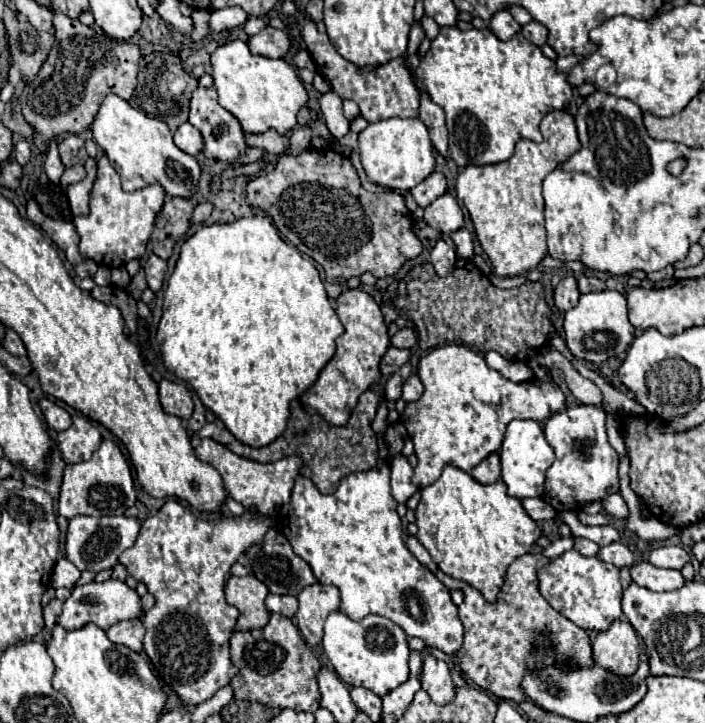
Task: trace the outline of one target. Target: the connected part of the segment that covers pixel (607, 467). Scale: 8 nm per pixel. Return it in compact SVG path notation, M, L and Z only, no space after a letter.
M580 404L580 406L568 408L564 412L556 412L552 418L546 420L544 434L546 434L548 444L554 448L556 460L546 470L546 488L544 488L542 498L556 512L580 510L582 506L586 506L590 502L604 500L608 494L618 492L618 454L616 454L616 450L610 446L610 442L606 438L606 412L604 412L604 408Z

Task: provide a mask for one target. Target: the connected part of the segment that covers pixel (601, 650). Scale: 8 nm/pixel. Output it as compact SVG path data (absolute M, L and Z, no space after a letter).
M616 620L592 642L594 662L618 676L632 676L638 668L640 640L628 620Z

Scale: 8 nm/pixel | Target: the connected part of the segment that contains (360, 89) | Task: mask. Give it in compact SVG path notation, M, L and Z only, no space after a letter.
M308 20L302 28L302 38L304 44L308 48L308 52L312 54L312 60L316 64L316 70L330 82L332 90L338 92L340 98L350 98L356 100L356 104L360 106L360 116L368 122L378 122L384 118L416 118L418 116L418 104L420 104L420 92L414 86L412 74L406 70L404 60L392 60L388 64L382 64L370 72L360 74L358 66L354 66L352 62L344 60L334 46L330 44L326 34L320 34L316 30L316 24L312 20Z

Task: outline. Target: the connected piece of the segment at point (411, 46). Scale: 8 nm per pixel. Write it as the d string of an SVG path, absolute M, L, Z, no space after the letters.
M414 22L411 26L409 41L408 41L408 54L414 54L418 50L425 35L422 29L421 22Z

